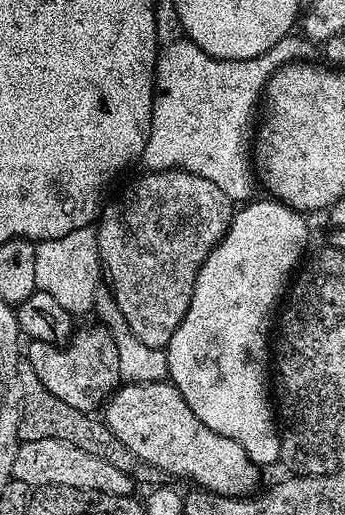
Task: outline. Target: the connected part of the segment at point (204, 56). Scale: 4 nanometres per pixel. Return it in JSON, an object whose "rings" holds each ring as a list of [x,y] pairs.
{"rings":[[[291,34],[283,38],[280,42],[276,42],[276,46],[272,46],[262,56],[256,58],[248,58],[247,60],[221,60],[215,56],[209,56],[204,50],[200,50],[200,46],[196,46],[188,38],[183,38],[165,45],[158,53],[158,61],[154,67],[154,105],[152,106],[152,126],[148,134],[148,142],[142,151],[142,159],[140,161],[143,169],[151,172],[167,172],[173,168],[179,168],[182,172],[191,172],[200,178],[208,178],[214,185],[220,186],[220,190],[224,190],[224,194],[228,194],[231,202],[246,202],[255,195],[254,184],[256,185],[256,169],[252,163],[252,133],[256,128],[256,119],[254,115],[259,115],[260,105],[264,100],[266,84],[270,80],[270,75],[283,64],[295,59],[294,51],[298,48],[297,35]]]}

